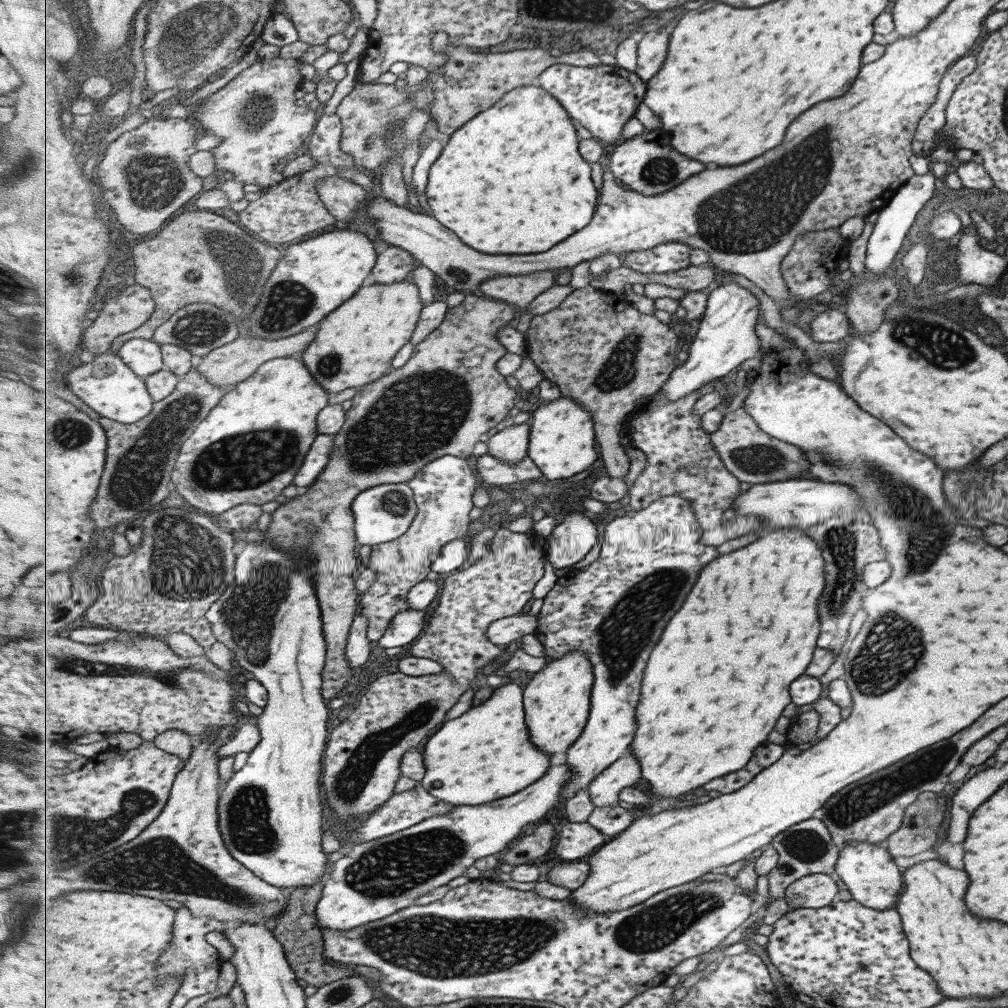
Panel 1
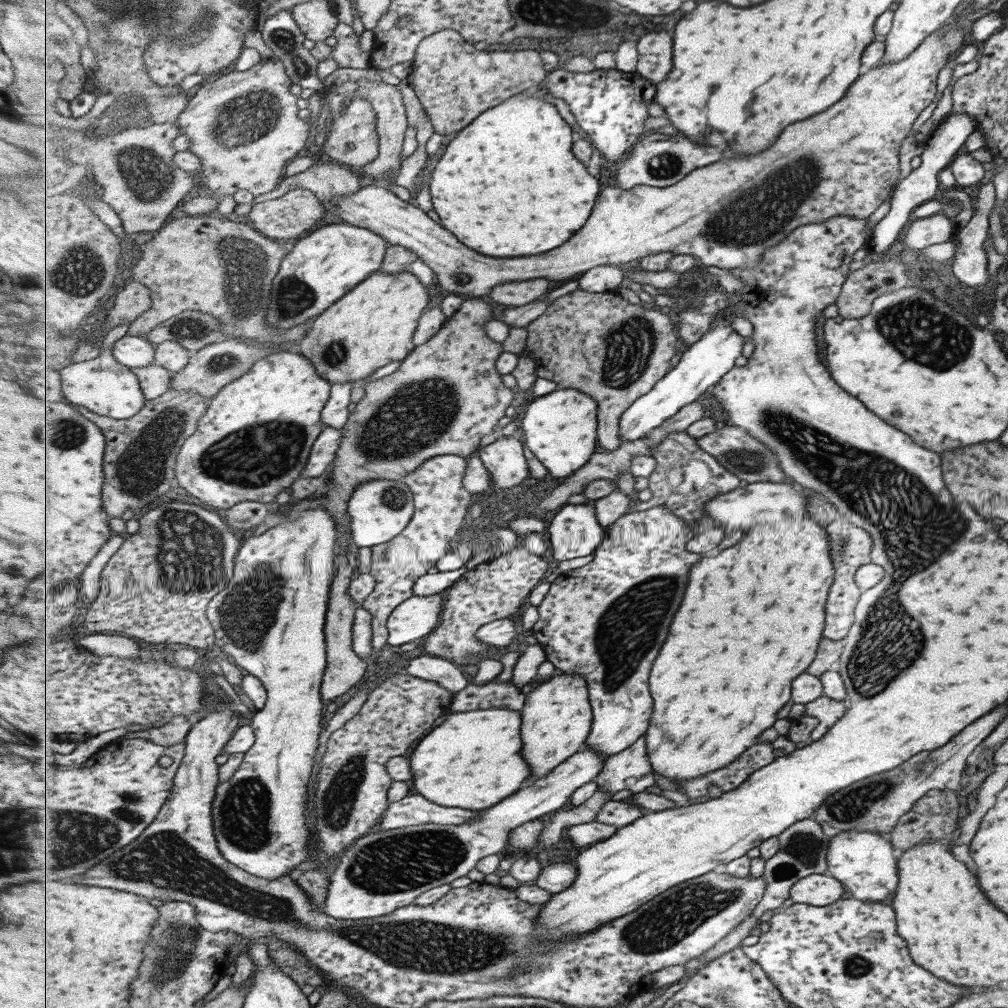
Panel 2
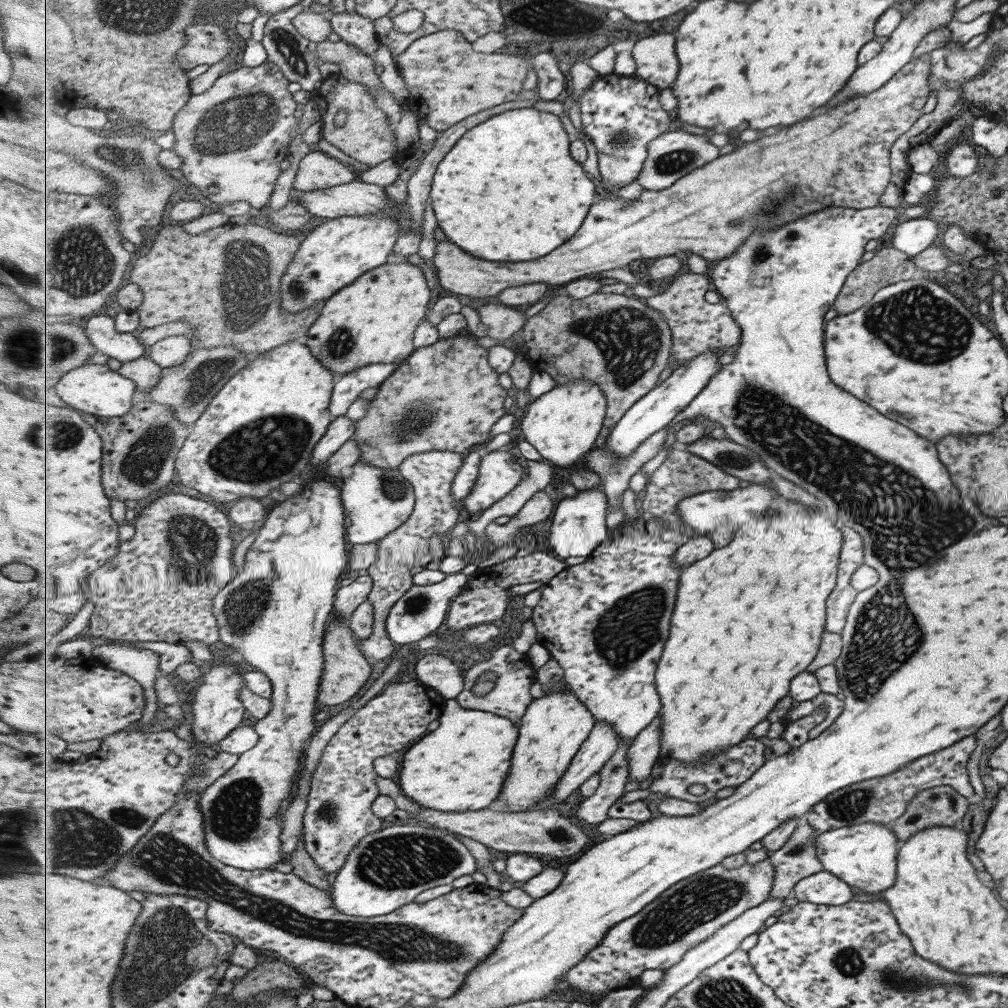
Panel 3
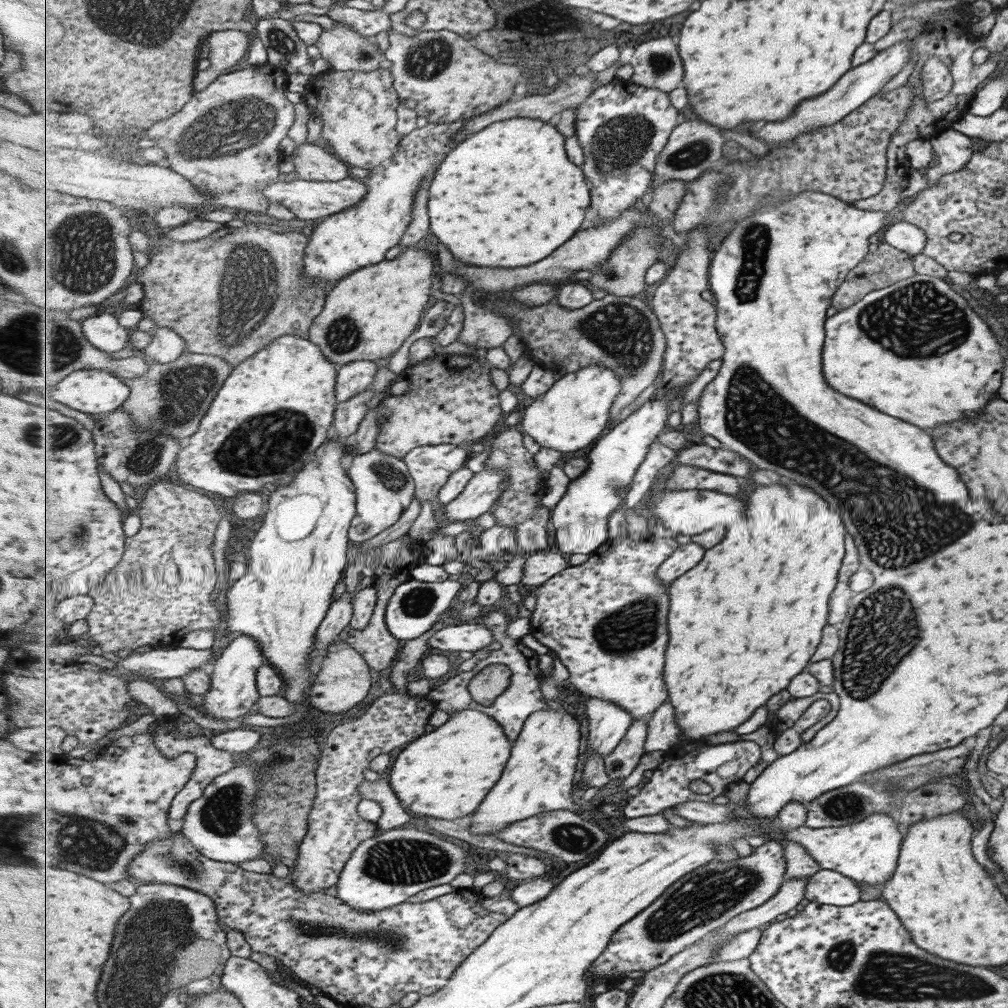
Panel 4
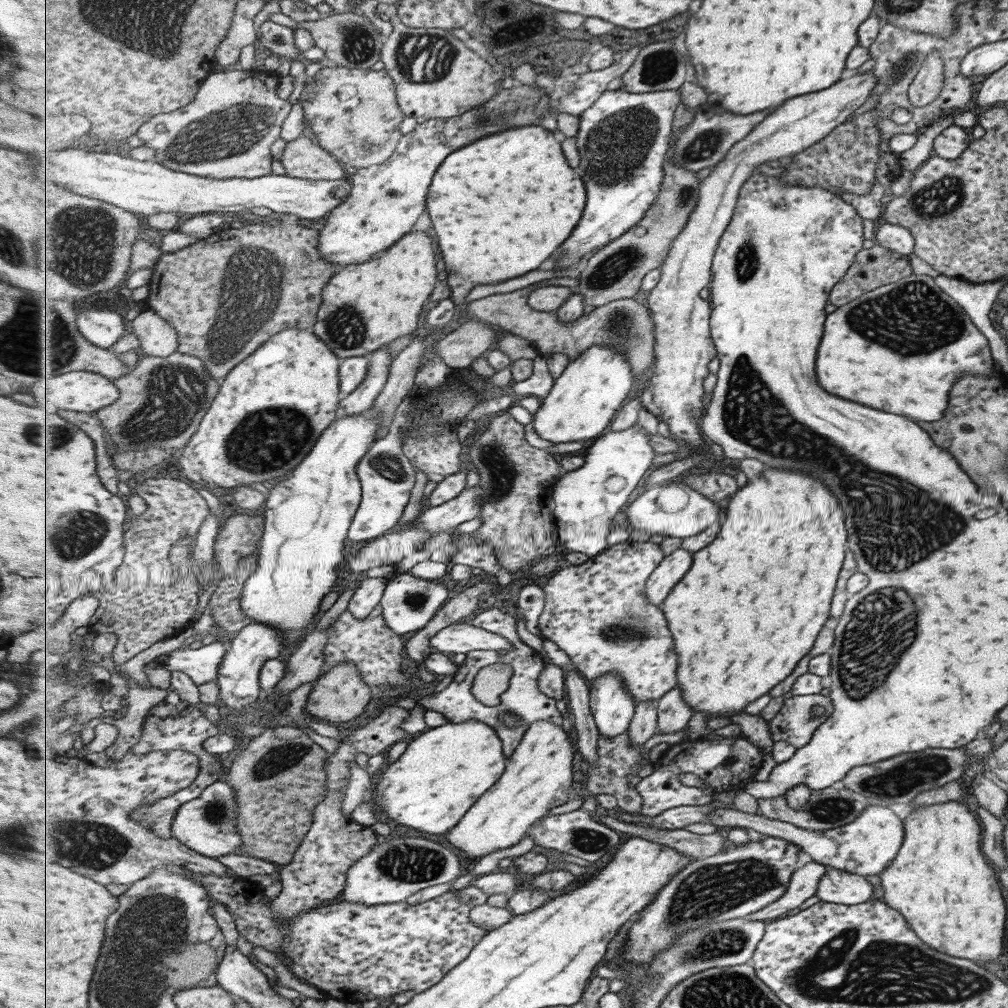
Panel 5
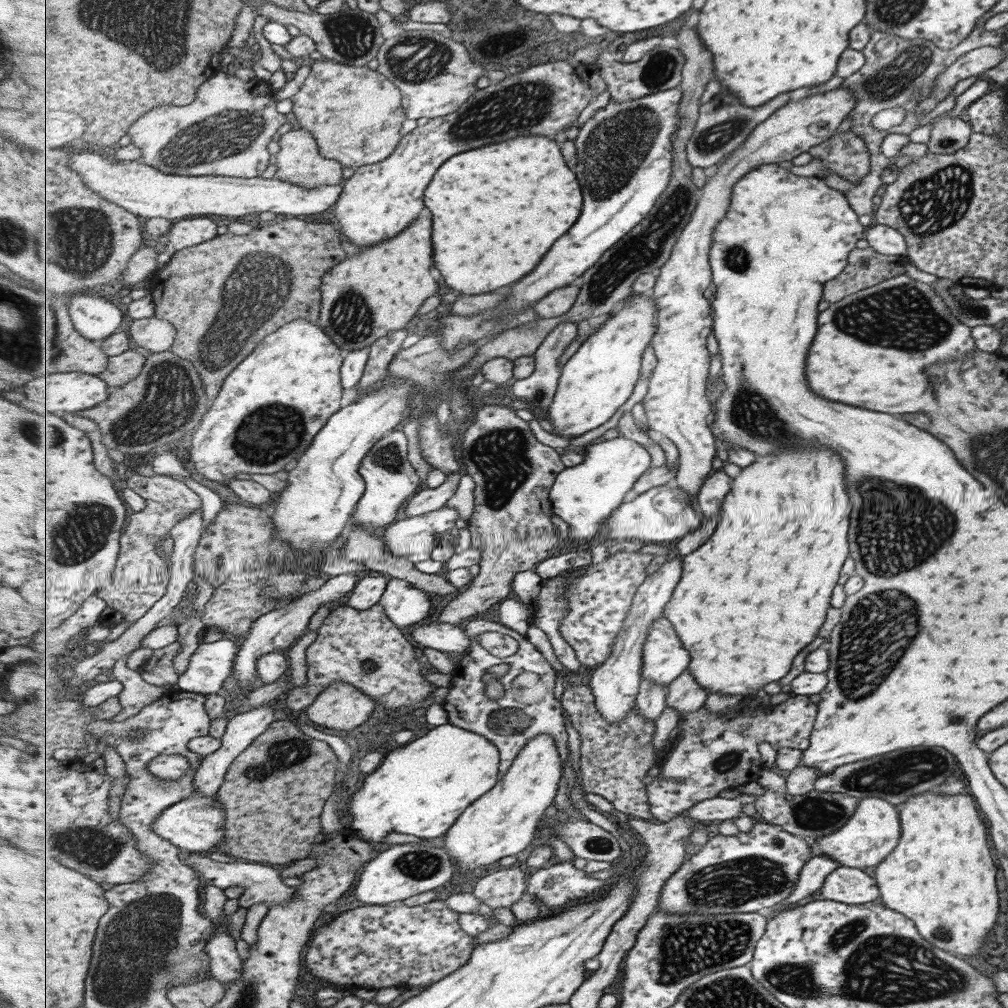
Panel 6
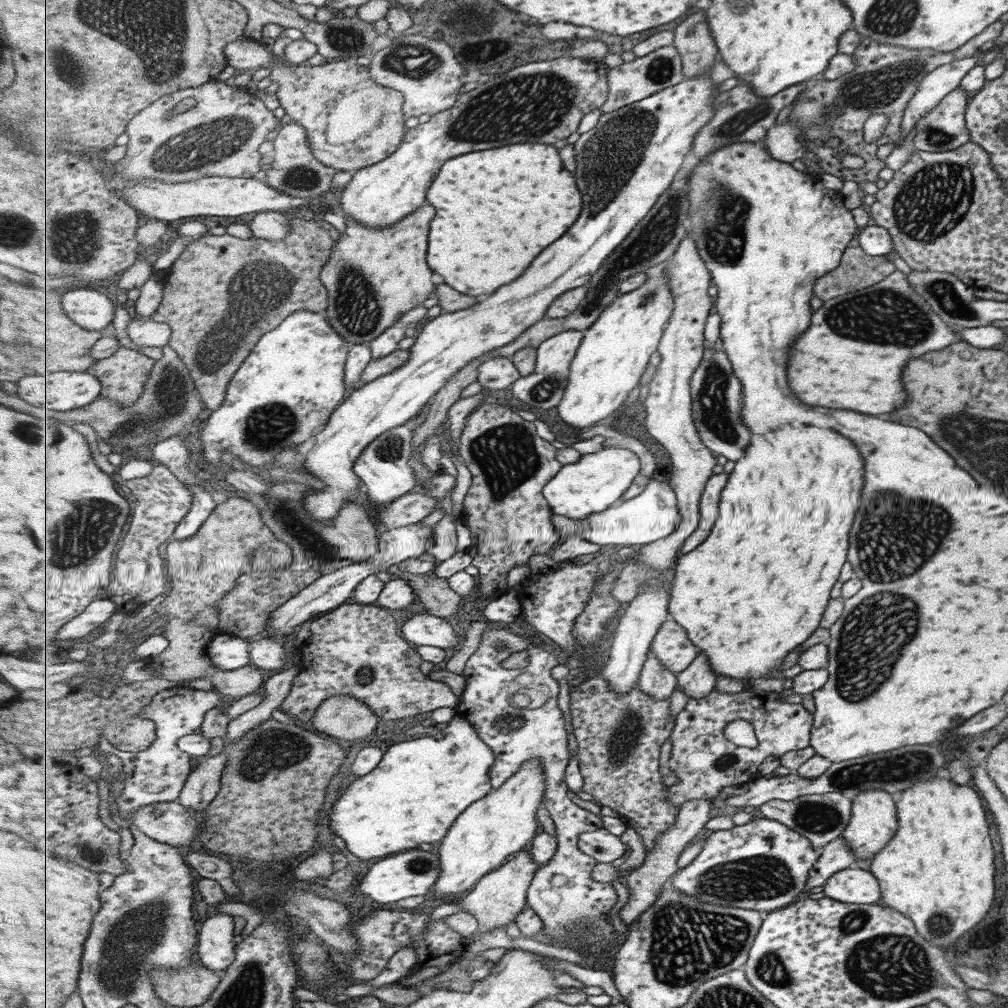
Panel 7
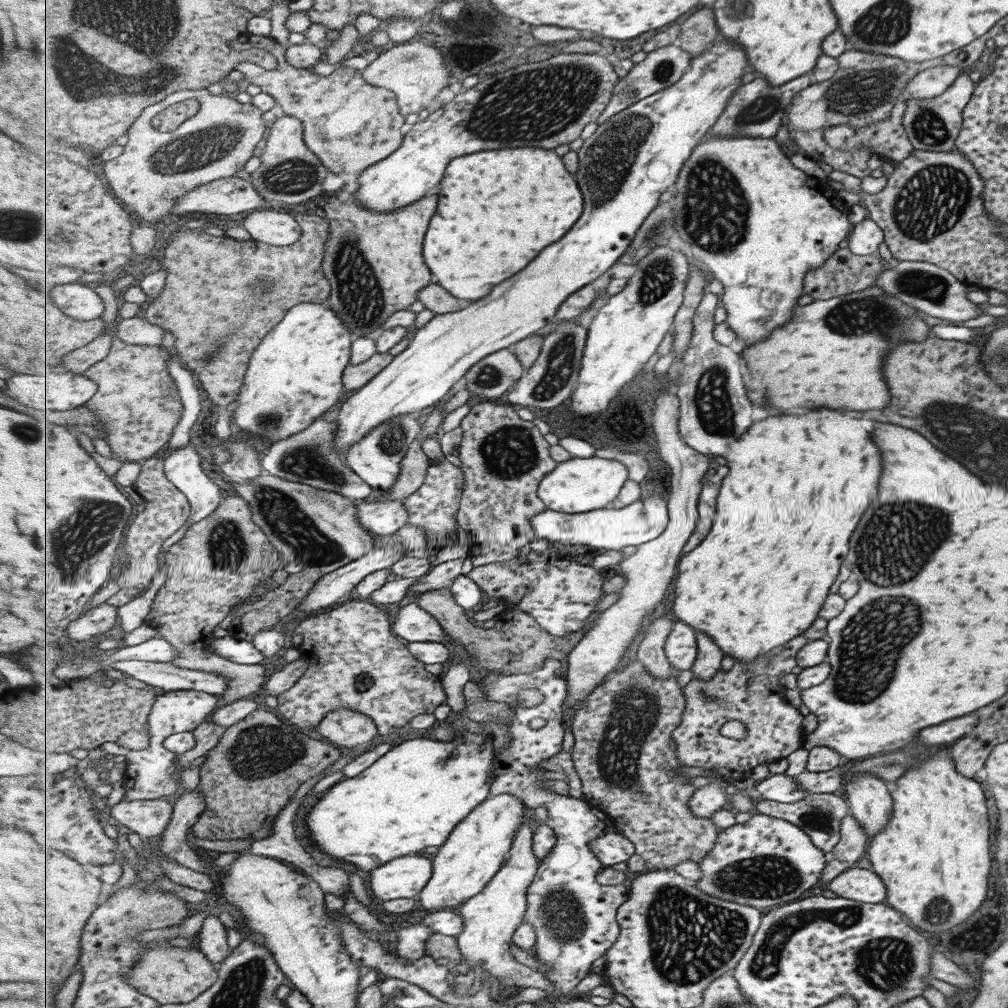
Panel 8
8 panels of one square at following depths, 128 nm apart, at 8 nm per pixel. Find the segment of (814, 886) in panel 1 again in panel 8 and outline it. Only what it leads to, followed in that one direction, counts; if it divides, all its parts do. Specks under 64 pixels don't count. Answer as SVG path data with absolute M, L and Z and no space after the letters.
M855 866L831 879L825 884L825 889L831 890L836 897L867 904L880 903L886 893L879 876Z

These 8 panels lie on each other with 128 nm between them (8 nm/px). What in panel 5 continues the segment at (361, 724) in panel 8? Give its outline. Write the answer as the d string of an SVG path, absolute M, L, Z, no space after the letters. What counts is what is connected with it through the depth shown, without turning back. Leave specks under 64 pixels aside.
M343 661L335 667L329 667L329 671L320 675L316 680L315 688L309 695L304 712L309 717L328 720L332 724L349 722L363 714L363 710L367 708L371 698L373 698L373 690L371 690L371 685L363 679L359 667L351 661Z

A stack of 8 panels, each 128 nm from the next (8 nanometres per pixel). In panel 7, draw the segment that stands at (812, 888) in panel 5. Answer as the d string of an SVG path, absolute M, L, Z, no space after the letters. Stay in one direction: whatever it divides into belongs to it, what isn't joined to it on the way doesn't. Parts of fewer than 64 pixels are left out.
M841 836L835 837L827 845L817 857L817 861L811 866L807 872L807 879L803 885L803 892L808 892L815 886L823 886L829 876L854 866L856 860L855 854L851 852L851 848Z

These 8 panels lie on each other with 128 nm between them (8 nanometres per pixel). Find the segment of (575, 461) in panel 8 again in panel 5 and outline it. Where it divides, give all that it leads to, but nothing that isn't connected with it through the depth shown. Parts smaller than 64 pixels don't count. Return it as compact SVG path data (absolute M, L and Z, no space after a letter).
M636 422L623 431L610 431L598 437L586 450L583 457L585 462L581 467L561 475L555 489L555 518L559 522L559 541L562 542L566 552L583 552L595 557L607 549L607 538L611 532L613 518L617 518L617 514L629 502L633 490L646 477L655 461L656 452L649 438L651 432Z

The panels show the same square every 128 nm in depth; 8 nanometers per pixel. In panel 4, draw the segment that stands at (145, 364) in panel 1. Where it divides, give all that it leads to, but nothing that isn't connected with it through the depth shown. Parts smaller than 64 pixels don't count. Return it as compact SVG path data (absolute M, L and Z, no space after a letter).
M87 314L82 318L82 331L89 342L104 353L121 352L131 347L129 332L112 314Z

